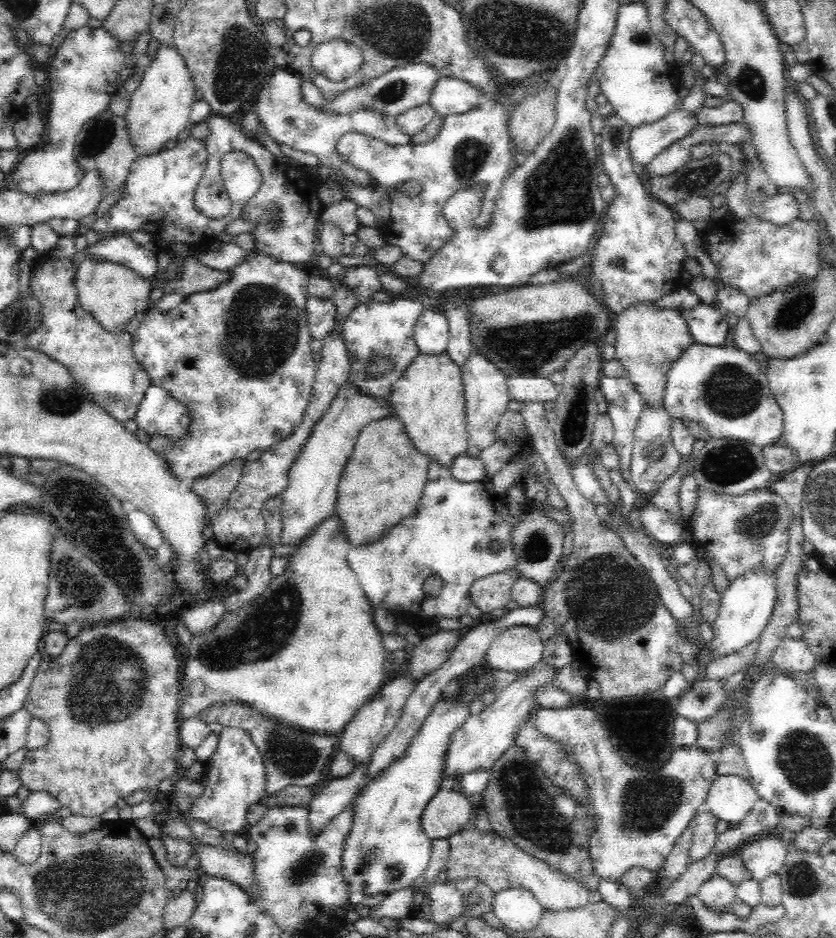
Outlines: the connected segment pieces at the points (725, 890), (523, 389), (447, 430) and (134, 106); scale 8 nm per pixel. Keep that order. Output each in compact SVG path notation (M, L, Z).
M714 874L704 884L700 884L696 896L702 900L702 904L708 910L714 910L714 912L730 912L732 902L736 898L736 886L730 880Z
M510 376L508 378L510 400L530 400L530 402L554 402L560 396L560 386L550 378L542 376Z
M420 352L404 370L404 376L394 384L390 402L398 420L404 422L406 434L412 438L414 446L420 452L426 452L432 462L440 460L444 464L444 474L448 474L446 468L450 468L456 456L470 452L462 366L458 366L446 352Z
M160 44L150 66L146 68L140 86L136 86L136 92L132 94L130 108L128 108L128 126L130 134L136 140L138 154L144 156L156 156L162 150L162 146L170 140L176 140L186 128L192 128L190 114L196 104L196 86L192 80L192 74L182 58L182 54L172 44Z

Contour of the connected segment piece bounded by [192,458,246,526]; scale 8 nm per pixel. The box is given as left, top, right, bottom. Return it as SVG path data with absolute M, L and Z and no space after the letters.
M234 458L234 460L224 462L220 468L212 470L210 474L198 476L198 478L194 480L192 490L194 490L194 492L206 502L206 506L208 506L206 526L212 524L212 516L222 508L222 504L226 502L228 494L236 488L238 480L242 478L244 464L246 464L246 460Z

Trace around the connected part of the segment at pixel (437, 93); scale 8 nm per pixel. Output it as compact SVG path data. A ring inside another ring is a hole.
M438 78L432 88L428 106L434 110L434 116L448 118L470 112L480 102L480 92L476 92L476 88L470 88L466 82L454 78Z

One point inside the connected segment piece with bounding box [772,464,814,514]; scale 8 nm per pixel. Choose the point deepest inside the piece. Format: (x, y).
(791, 487)

